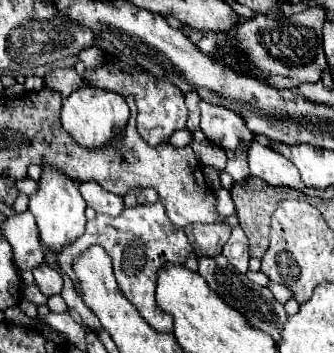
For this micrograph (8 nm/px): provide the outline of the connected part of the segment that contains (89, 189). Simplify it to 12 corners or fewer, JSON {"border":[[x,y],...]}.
{"border":[[94,181],[80,183],[80,195],[96,213],[118,217],[122,197]]}

